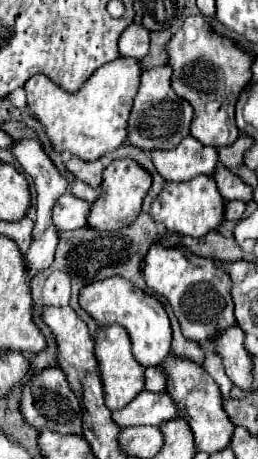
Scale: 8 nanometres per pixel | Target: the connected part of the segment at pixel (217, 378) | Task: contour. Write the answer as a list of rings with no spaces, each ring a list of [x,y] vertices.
[[[208,350],[208,352],[206,352],[206,360],[204,360],[202,368],[204,368],[212,378],[214,378],[214,382],[218,384],[218,388],[220,388],[222,396],[224,396],[224,398],[228,398],[230,388],[232,388],[232,382],[228,380],[228,376],[226,376],[226,372],[224,372],[224,364],[222,364],[220,356],[218,356],[218,354],[214,354],[212,350]]]

